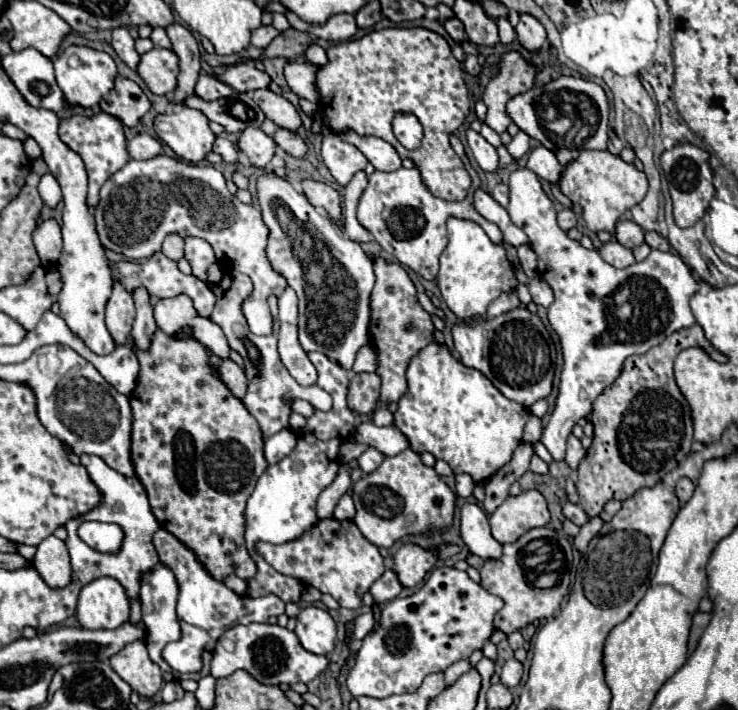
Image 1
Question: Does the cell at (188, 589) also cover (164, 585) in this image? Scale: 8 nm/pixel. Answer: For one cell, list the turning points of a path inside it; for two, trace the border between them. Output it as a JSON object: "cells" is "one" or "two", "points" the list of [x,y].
{"cells":"two","points":[[159,563],[173,572],[178,584],[176,613],[180,622],[180,637],[173,643],[167,644],[163,648],[162,653],[163,658],[171,667]]}

